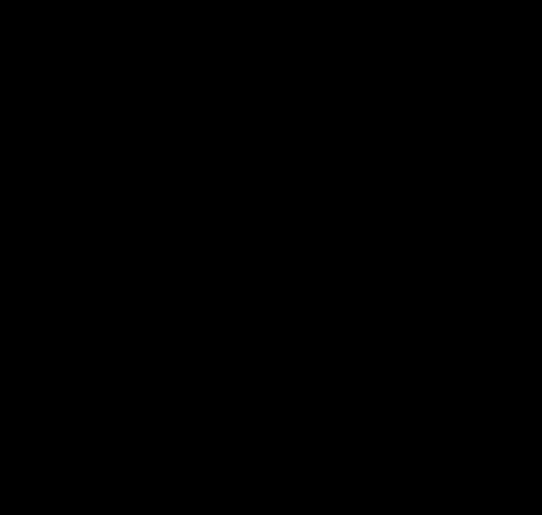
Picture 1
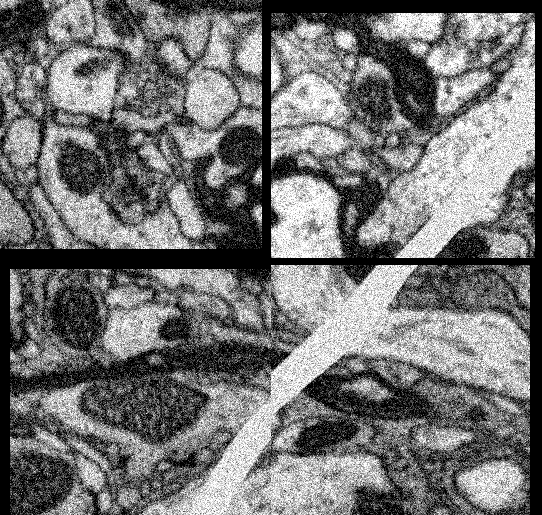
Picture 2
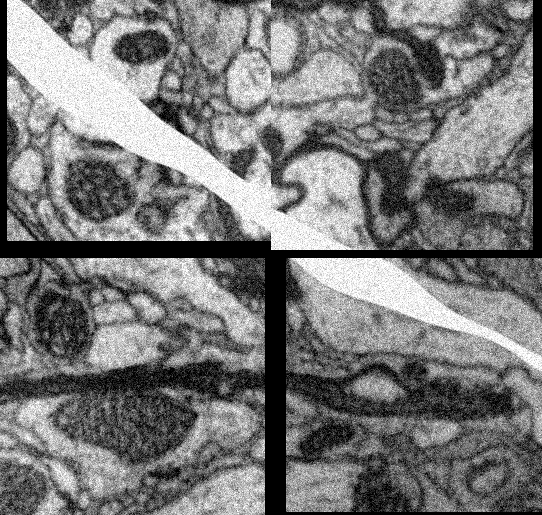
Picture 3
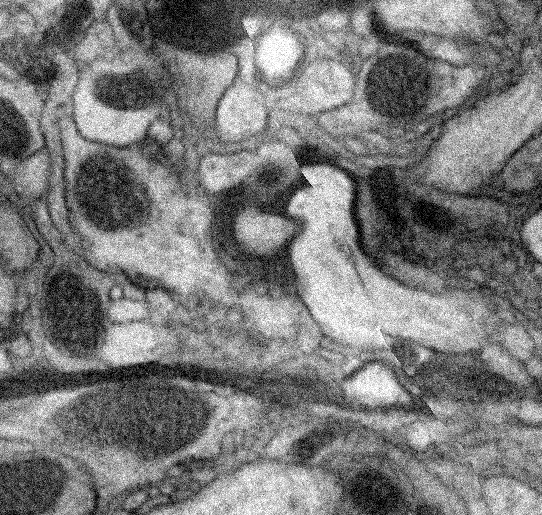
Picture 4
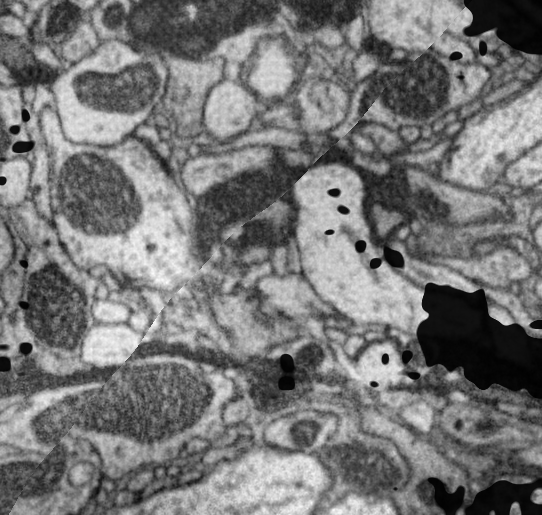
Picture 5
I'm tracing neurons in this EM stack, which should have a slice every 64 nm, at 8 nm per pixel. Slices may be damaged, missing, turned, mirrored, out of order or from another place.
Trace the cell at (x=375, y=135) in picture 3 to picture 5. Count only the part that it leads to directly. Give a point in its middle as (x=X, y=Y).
(x=365, y=145)

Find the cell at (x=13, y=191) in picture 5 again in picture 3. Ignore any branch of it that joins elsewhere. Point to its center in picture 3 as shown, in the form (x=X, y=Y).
(x=27, y=174)

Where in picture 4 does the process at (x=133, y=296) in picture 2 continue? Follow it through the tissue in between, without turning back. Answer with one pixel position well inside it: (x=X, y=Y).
(x=123, y=311)

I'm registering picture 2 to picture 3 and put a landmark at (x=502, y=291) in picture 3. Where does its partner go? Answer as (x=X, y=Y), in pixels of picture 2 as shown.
(x=479, y=313)

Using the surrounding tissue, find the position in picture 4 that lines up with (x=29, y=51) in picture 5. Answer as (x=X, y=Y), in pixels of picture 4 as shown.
(x=43, y=49)

